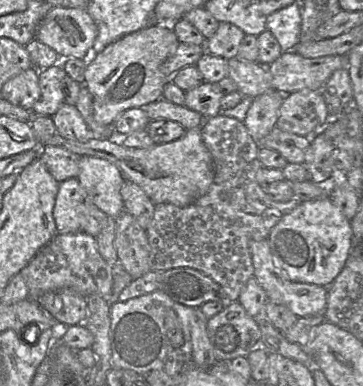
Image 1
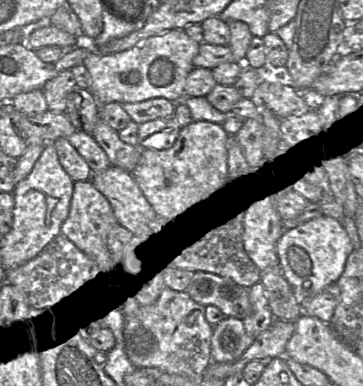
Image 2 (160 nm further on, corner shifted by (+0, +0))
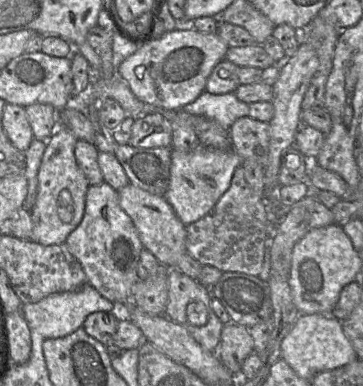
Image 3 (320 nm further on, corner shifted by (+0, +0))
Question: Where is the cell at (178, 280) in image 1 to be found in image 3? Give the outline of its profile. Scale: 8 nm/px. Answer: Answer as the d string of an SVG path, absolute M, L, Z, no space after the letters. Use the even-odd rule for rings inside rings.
M224 272L219 281L209 288L213 298L219 300L230 321L251 328L262 322L272 319L271 291L267 281L258 276L247 275L240 272Z

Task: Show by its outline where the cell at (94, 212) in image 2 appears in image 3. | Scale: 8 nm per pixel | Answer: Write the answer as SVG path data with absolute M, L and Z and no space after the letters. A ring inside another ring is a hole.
M105 182L88 187L83 218L76 229L68 235L65 245L82 266L89 285L114 304L130 304L132 287L140 280L137 269L140 254L145 248L130 217L120 206L118 191Z

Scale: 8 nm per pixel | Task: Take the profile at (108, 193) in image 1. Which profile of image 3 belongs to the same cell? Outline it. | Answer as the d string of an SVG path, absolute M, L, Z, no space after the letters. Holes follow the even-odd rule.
M131 183L118 191L121 208L130 217L144 246L156 259L168 268L176 268L179 258L186 251L186 226L175 214L163 196L154 195Z

